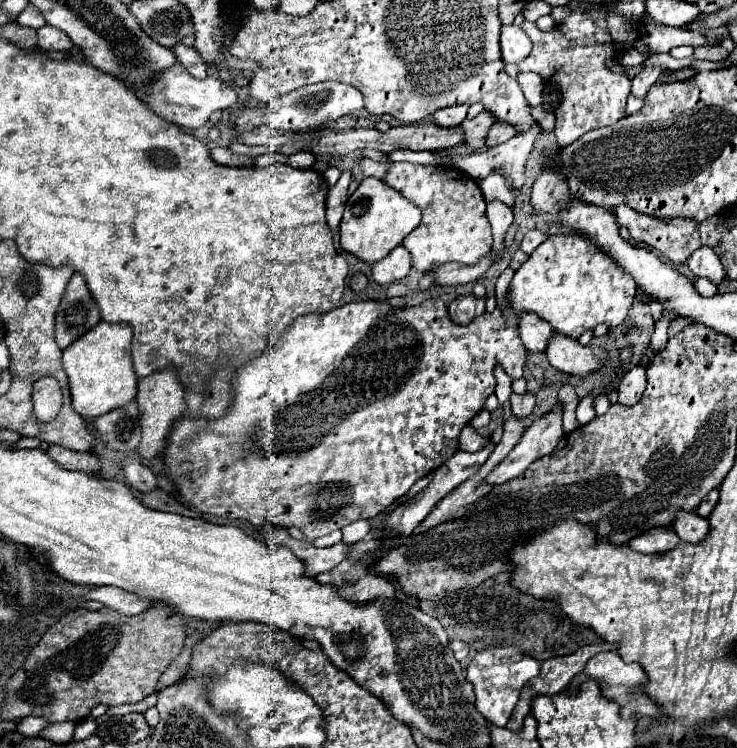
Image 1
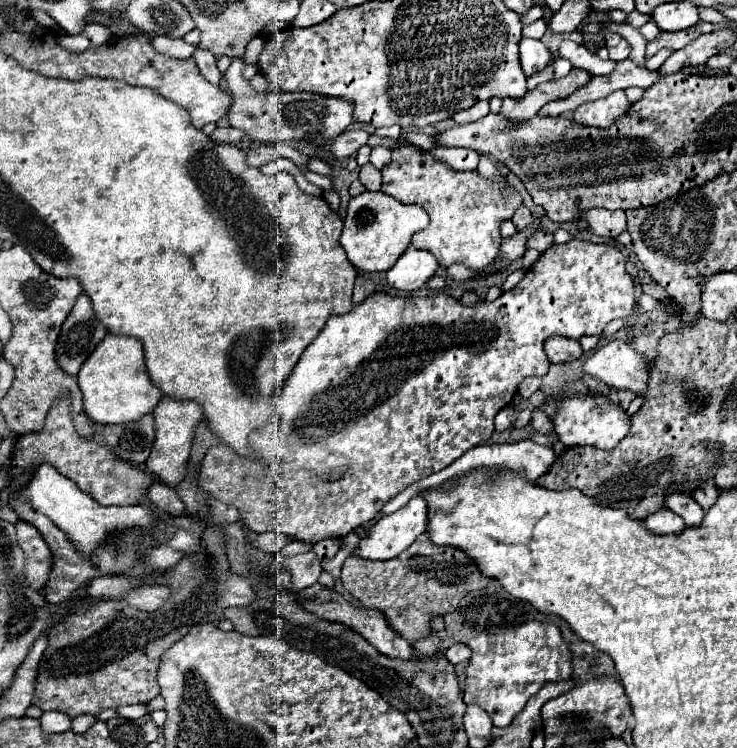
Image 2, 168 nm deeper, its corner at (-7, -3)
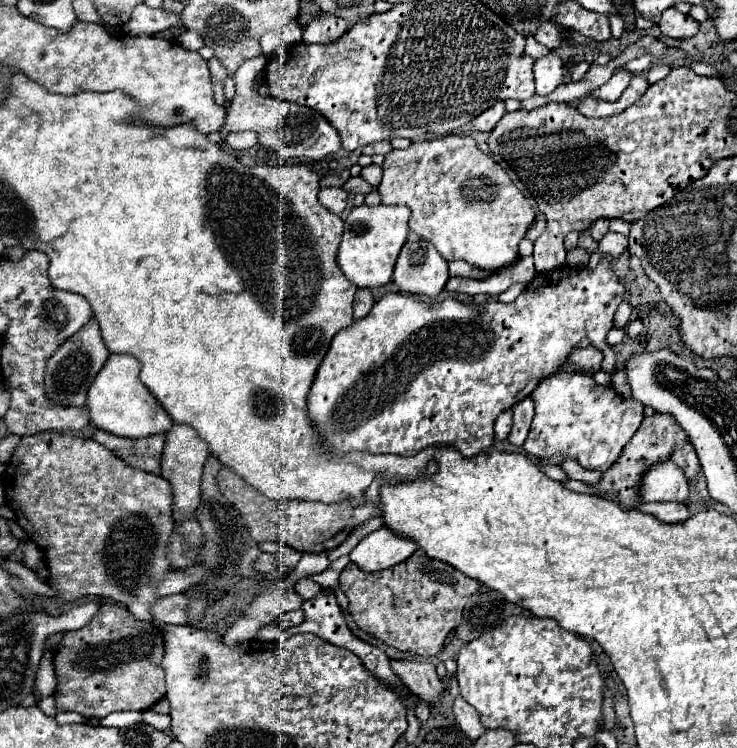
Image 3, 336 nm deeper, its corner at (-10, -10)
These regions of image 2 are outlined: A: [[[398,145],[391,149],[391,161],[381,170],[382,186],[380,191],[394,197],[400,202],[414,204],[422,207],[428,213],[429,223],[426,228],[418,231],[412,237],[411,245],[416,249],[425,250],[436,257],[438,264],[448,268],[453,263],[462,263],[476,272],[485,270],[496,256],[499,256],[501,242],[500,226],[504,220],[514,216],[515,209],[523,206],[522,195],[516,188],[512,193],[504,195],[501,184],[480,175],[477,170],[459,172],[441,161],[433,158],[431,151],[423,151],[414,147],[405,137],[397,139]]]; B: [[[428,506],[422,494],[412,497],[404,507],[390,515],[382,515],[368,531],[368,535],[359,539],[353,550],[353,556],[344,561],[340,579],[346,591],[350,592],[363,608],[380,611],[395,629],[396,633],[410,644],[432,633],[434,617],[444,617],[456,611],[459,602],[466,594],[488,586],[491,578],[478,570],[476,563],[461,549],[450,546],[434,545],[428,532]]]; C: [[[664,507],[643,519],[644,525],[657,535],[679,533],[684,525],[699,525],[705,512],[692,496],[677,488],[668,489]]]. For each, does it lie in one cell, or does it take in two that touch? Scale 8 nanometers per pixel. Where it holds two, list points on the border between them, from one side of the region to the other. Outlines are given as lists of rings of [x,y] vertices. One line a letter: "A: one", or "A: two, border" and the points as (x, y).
A: one
B: two, border (425, 532), (422, 532), (393, 558), (386, 560), (353, 556)
C: two, border (665, 507), (675, 512), (685, 524)

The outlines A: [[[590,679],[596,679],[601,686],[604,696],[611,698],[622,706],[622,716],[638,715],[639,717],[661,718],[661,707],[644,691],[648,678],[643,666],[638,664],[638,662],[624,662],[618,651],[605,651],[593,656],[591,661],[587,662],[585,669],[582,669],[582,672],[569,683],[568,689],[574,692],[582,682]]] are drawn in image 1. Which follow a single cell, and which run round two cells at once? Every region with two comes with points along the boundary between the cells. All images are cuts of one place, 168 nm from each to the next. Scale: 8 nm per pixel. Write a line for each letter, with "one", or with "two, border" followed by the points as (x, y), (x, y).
A: one

